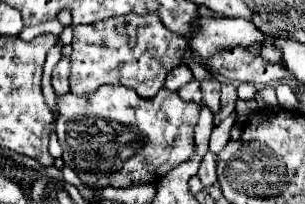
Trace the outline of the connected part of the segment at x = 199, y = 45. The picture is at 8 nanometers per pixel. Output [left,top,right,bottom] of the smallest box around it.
[189,17,277,57]

